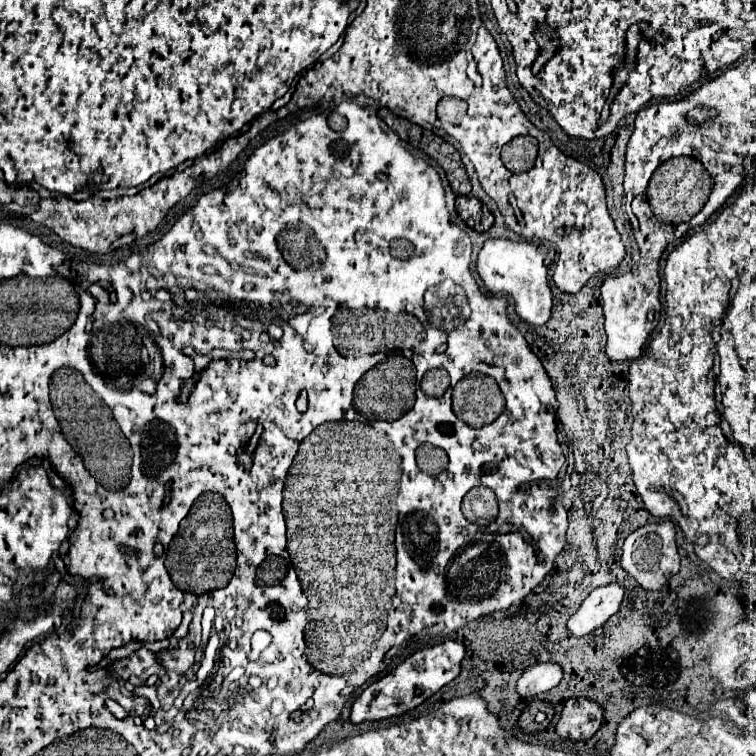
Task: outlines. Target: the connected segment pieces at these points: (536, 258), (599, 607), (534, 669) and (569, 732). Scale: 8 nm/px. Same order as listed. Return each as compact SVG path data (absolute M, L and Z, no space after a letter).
M498 238L484 242L476 260L476 270L490 292L512 296L512 300L516 302L516 312L522 320L534 326L544 326L550 320L554 300L548 282L548 266L552 264L552 258L554 252L550 248Z
M618 584L600 586L590 592L590 596L582 602L576 614L568 620L568 630L574 636L586 636L600 628L610 616L614 616L622 604L624 588Z
M542 662L542 664L530 666L524 670L524 674L518 680L516 690L524 698L526 696L538 696L542 692L552 690L560 680L562 680L562 666Z
M570 698L564 704L556 734L572 742L592 738L604 720L604 710L588 698Z

